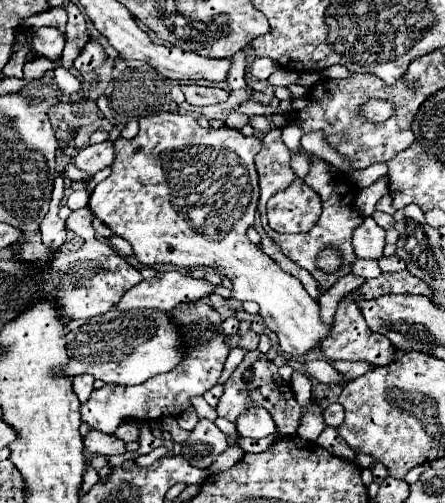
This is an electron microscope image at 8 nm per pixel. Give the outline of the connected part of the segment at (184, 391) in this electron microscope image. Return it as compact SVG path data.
M198 299L196 303L180 303L172 309L170 319L176 323L180 341L184 347L184 359L170 373L156 375L140 385L124 387L106 383L100 389L94 389L90 399L82 405L82 421L86 421L92 429L102 433L112 433L126 419L136 421L152 421L152 419L168 419L180 417L190 407L190 399L196 395L204 395L210 387L214 387L222 375L224 361L230 353L230 341L238 341L238 335L226 335L222 331L220 313L210 307L206 301Z

